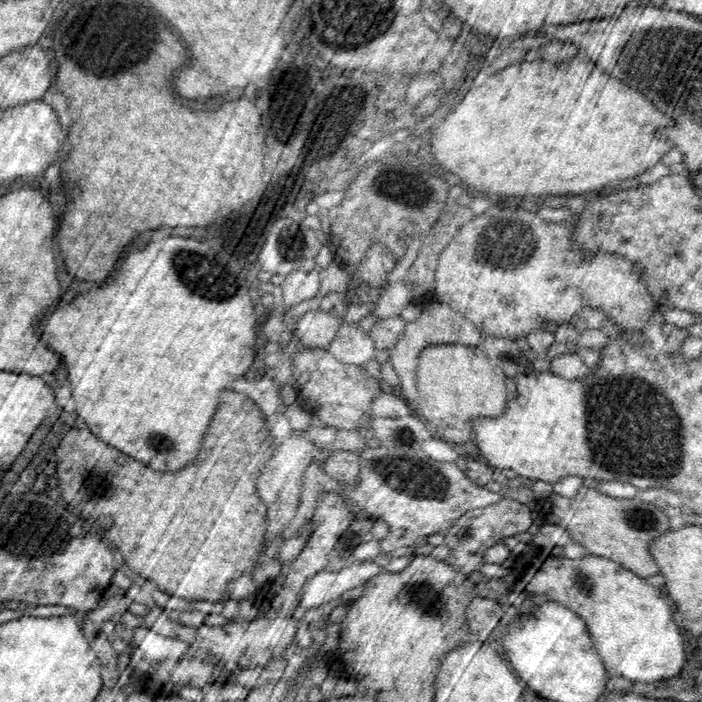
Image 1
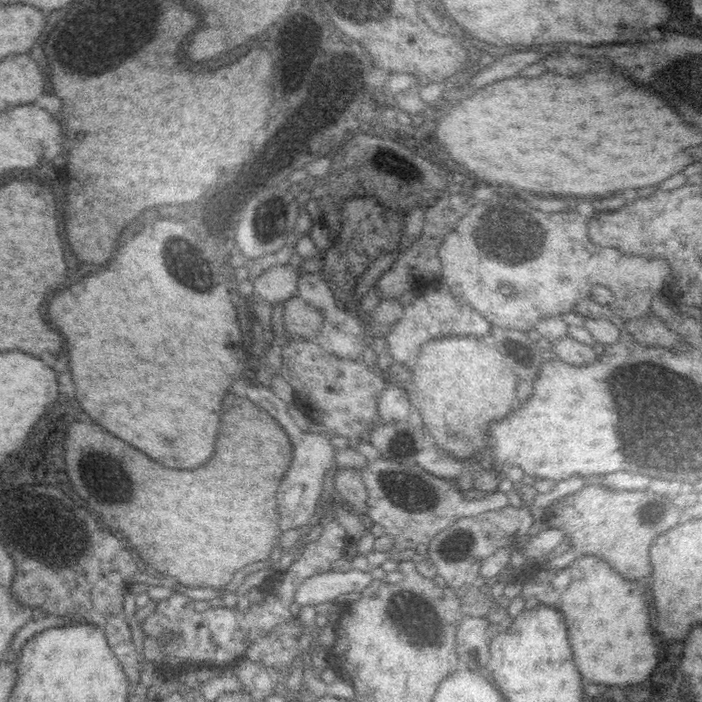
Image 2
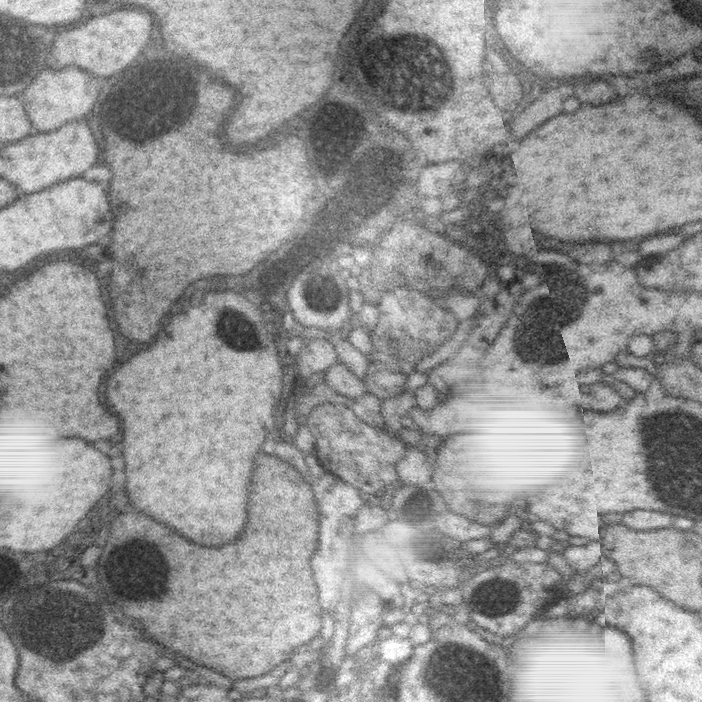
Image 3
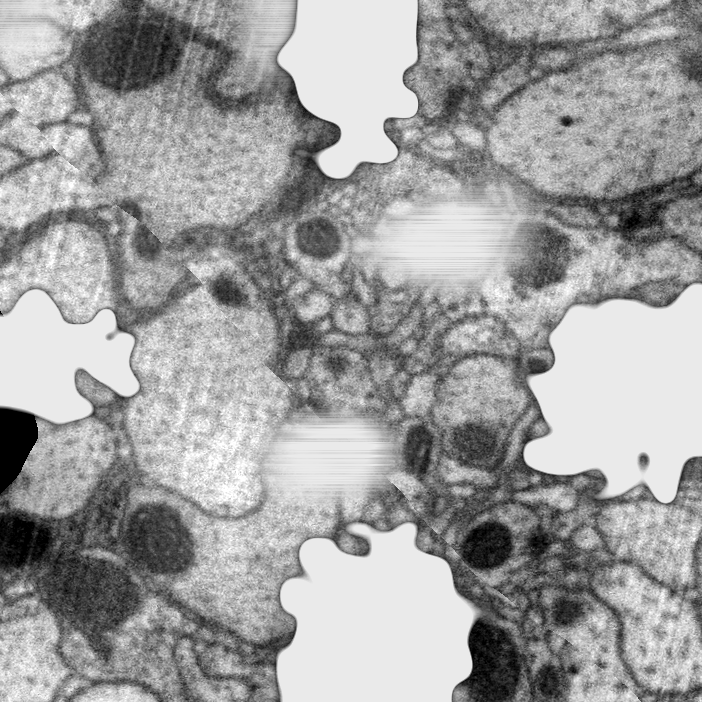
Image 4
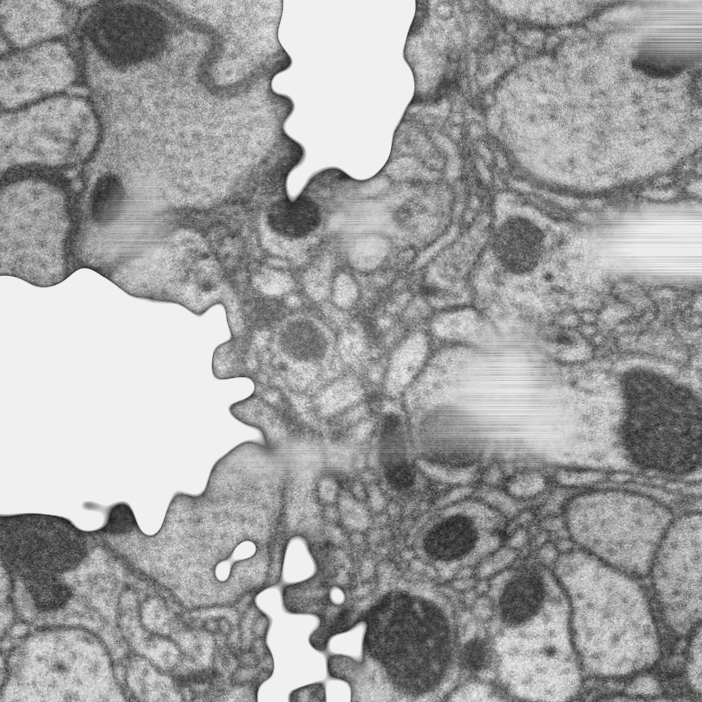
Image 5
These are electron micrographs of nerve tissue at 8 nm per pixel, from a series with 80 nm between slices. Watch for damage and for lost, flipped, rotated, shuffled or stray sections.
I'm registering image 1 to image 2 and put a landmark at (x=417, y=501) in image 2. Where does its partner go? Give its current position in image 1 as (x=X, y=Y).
(x=423, y=489)

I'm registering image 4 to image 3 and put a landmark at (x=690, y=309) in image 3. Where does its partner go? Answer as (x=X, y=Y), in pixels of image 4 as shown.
(x=671, y=268)

